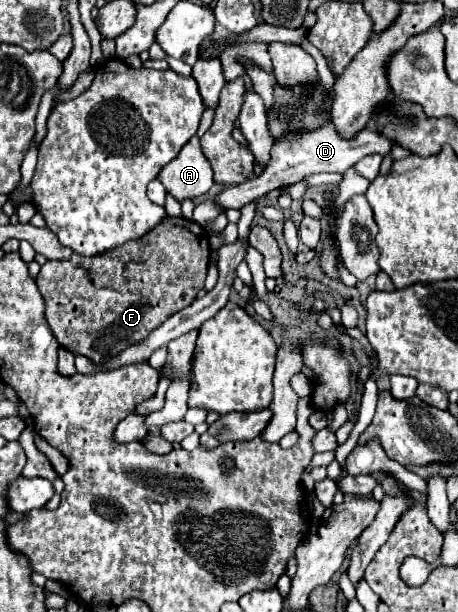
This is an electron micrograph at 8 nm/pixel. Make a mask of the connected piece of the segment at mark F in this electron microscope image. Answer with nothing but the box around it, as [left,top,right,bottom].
[38,216,210,364]

